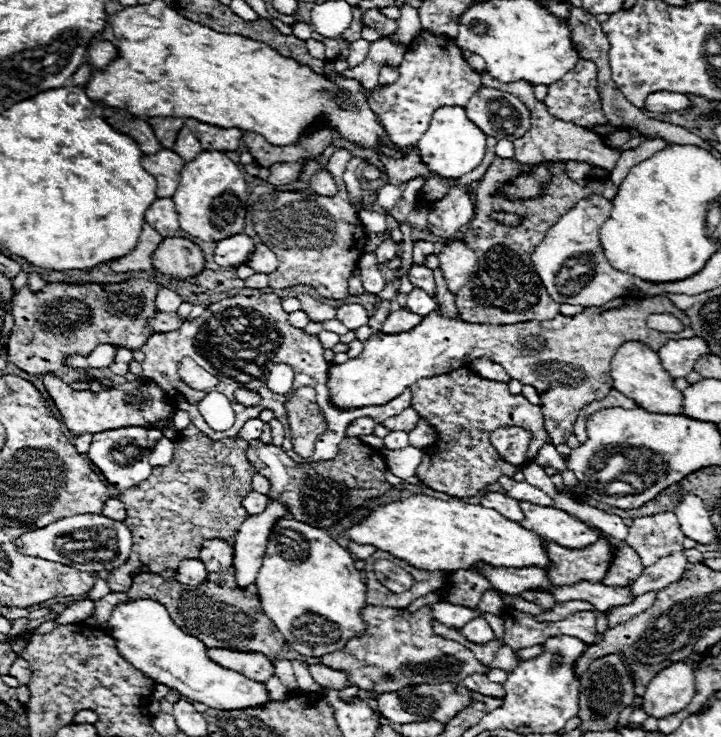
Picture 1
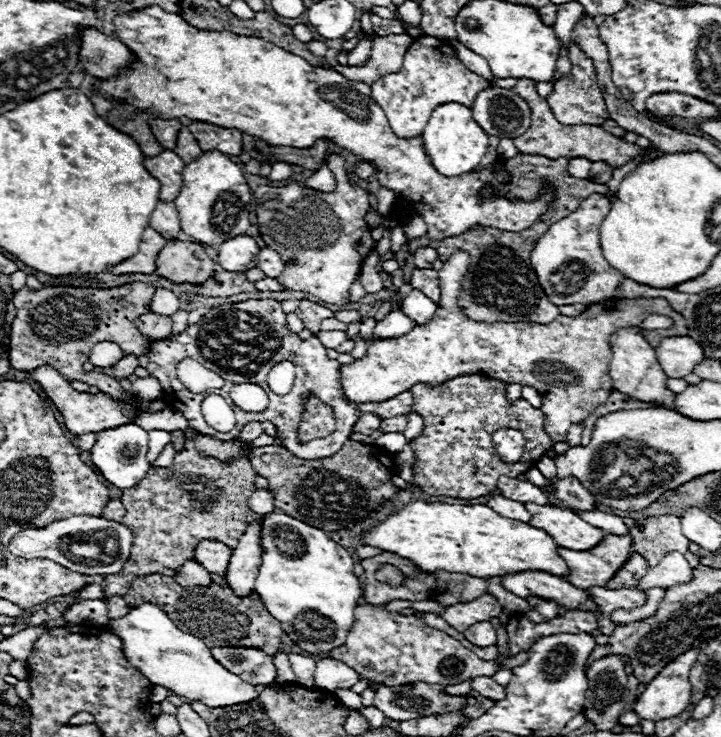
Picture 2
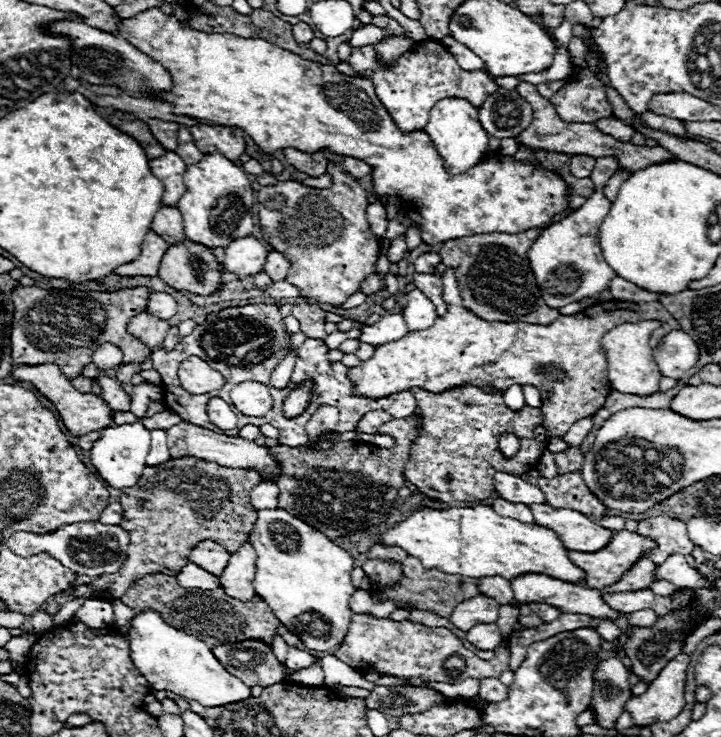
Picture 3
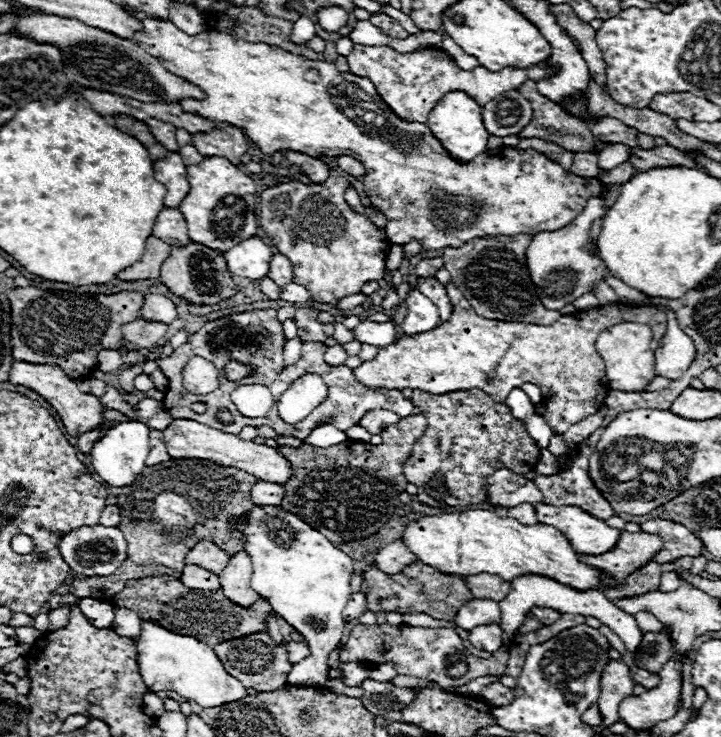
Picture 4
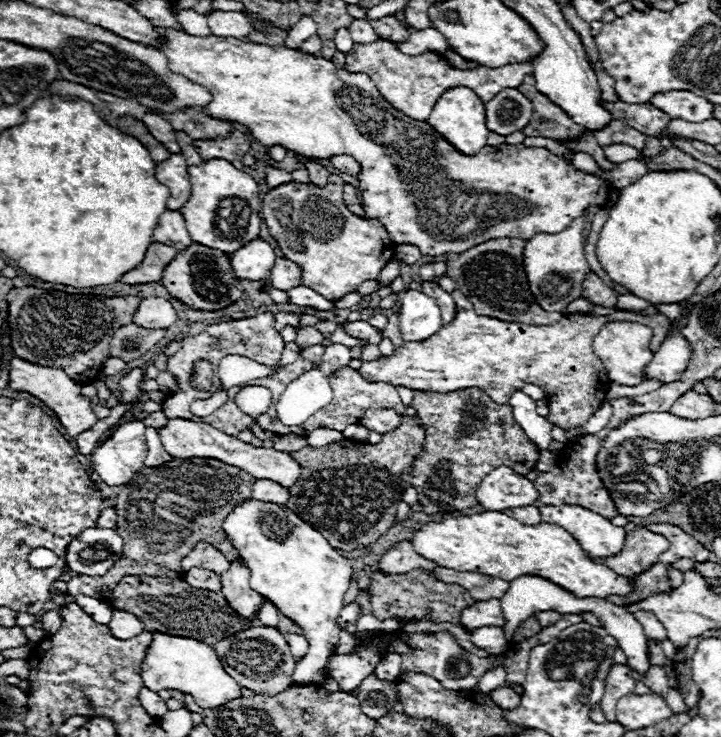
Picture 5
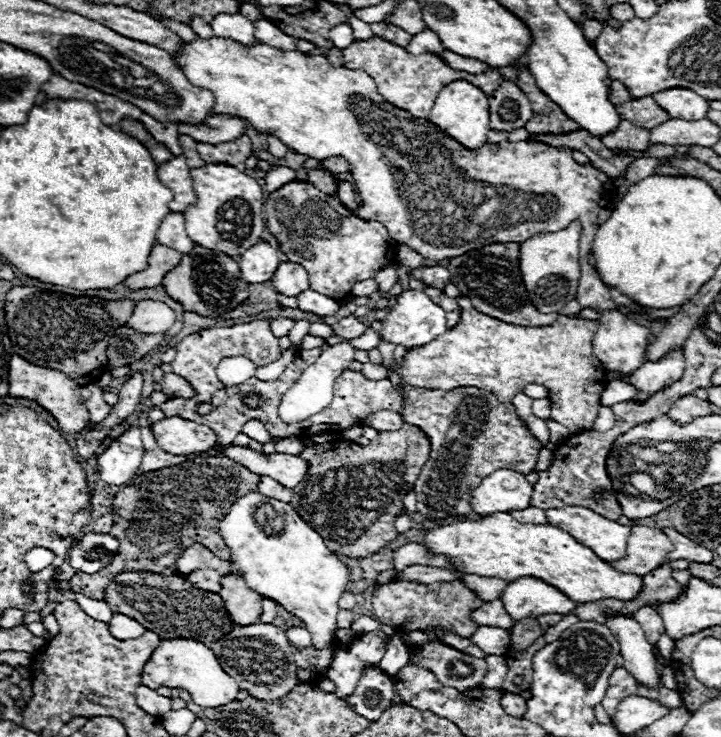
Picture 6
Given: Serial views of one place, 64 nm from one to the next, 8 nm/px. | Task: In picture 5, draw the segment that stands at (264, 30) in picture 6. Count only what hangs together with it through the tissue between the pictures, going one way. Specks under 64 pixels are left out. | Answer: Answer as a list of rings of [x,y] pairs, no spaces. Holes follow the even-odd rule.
[[[302,18],[292,30],[290,30],[290,34],[286,36],[286,48],[294,48],[294,50],[298,50],[300,48],[300,44],[304,42],[304,40],[308,40],[310,36],[314,36],[316,34],[316,24],[310,20],[310,18]]]

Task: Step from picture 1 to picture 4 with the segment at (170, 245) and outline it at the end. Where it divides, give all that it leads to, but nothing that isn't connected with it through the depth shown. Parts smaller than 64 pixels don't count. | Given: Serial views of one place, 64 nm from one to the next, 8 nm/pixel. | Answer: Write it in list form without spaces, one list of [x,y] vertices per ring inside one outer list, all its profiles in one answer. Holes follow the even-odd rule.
[[[196,242],[182,248],[172,248],[170,258],[162,264],[160,282],[168,286],[172,294],[184,298],[190,304],[218,304],[222,300],[232,298],[238,292],[238,286],[232,280],[232,274],[226,266],[224,256]]]

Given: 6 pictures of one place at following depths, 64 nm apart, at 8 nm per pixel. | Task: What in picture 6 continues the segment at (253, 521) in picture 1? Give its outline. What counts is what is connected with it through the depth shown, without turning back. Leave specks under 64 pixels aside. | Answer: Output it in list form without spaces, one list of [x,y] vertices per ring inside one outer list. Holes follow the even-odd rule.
[[[232,572],[222,578],[222,590],[218,592],[226,602],[226,612],[234,626],[250,626],[260,620],[262,614],[262,596],[250,590],[240,576],[240,572]]]

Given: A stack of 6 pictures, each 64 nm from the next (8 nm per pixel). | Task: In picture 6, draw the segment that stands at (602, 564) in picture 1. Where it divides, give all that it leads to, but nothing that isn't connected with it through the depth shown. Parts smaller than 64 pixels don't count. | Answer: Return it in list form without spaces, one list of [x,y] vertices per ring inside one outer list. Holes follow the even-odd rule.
[[[634,526],[628,538],[628,556],[624,560],[610,562],[616,570],[628,574],[648,574],[650,570],[666,562],[666,554],[672,550],[670,538],[660,528]]]

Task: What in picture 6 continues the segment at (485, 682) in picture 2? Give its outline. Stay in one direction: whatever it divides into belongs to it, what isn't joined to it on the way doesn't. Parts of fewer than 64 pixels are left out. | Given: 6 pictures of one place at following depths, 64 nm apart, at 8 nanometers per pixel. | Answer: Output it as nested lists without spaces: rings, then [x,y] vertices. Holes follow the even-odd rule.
[[[504,692],[504,696],[502,696],[502,708],[506,710],[506,714],[522,718],[522,714],[526,714],[526,700],[522,696],[518,696],[518,694]]]

